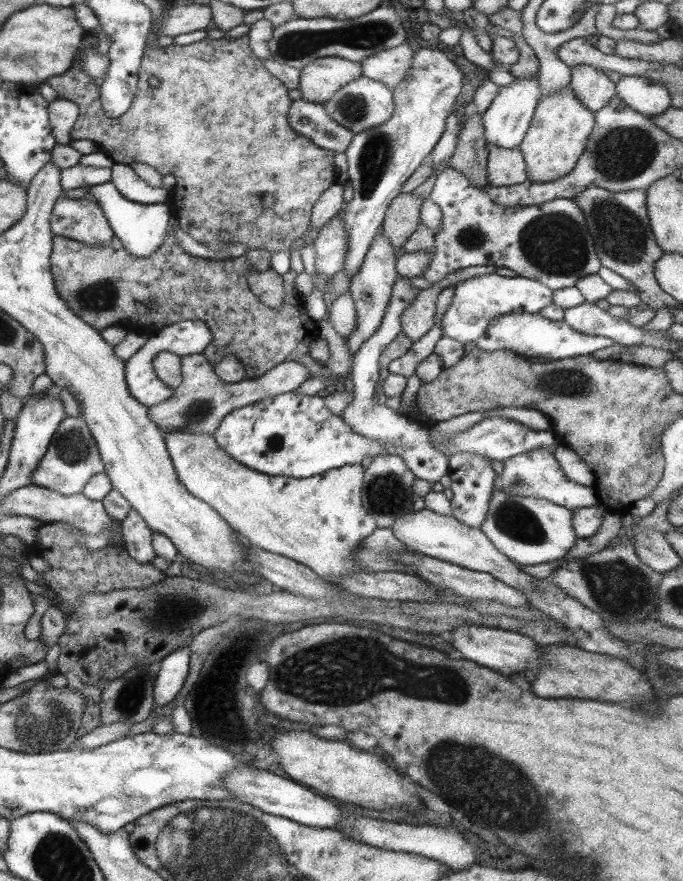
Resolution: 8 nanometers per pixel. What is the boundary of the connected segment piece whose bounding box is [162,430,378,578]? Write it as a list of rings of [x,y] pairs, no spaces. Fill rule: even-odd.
[[[174,430],[165,431],[162,434],[164,438],[165,448],[168,452],[169,458],[171,459],[172,465],[174,466],[177,478],[179,482],[186,488],[186,491],[198,498],[201,502],[204,502],[207,506],[210,506],[235,532],[246,543],[254,545],[258,549],[272,552],[273,554],[280,554],[284,557],[290,558],[295,562],[300,562],[303,566],[310,568],[316,575],[321,577],[342,577],[345,575],[354,575],[355,573],[360,573],[360,568],[358,564],[354,564],[354,558],[352,558],[352,550],[358,545],[363,538],[367,538],[369,534],[373,533],[378,526],[376,525],[375,519],[363,508],[360,493],[362,490],[362,476],[364,473],[364,466],[358,464],[346,464],[345,466],[340,466],[339,468],[333,468],[317,474],[315,476],[310,476],[309,478],[289,478],[287,476],[269,476],[267,474],[261,474],[260,472],[255,472],[242,464],[239,464],[236,460],[233,460],[222,448],[217,446],[214,438],[210,434],[205,433],[188,433],[187,431]]]

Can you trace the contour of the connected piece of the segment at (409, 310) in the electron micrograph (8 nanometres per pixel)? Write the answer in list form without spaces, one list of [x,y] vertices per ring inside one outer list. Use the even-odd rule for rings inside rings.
[[[492,265],[463,268],[447,274],[446,278],[433,283],[427,290],[419,290],[413,304],[409,305],[399,317],[402,334],[412,342],[421,339],[433,327],[437,296],[445,288],[467,279],[493,274],[495,270],[496,267]]]

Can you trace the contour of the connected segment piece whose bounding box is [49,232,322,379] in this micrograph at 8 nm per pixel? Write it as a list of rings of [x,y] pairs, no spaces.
[[[165,233],[161,244],[150,255],[137,258],[129,254],[118,238],[113,237],[110,243],[102,245],[84,245],[61,236],[52,238],[52,251],[49,256],[50,274],[53,278],[55,292],[65,306],[76,314],[82,322],[95,331],[107,326],[125,328],[127,332],[155,335],[161,328],[183,320],[203,322],[217,347],[217,352],[205,352],[205,358],[212,366],[221,357],[233,355],[244,366],[245,379],[257,378],[282,362],[301,363],[311,377],[320,373],[322,363],[316,362],[308,355],[309,342],[320,337],[316,322],[305,313],[304,302],[293,290],[295,272],[289,270],[281,276],[283,284],[283,305],[271,310],[259,302],[246,283],[247,252],[231,260],[213,260],[197,258],[187,254],[177,242],[173,233]]]

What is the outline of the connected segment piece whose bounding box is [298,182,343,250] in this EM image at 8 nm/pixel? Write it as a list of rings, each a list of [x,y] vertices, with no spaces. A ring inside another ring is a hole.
[[[337,182],[331,183],[320,195],[319,198],[313,203],[313,206],[310,210],[310,224],[311,226],[311,232],[307,239],[305,239],[305,243],[303,243],[298,250],[303,245],[306,245],[307,243],[312,243],[312,240],[314,239],[314,236],[316,235],[316,232],[325,224],[337,211],[340,210],[343,199],[341,198],[342,194],[342,185],[338,184]]]

